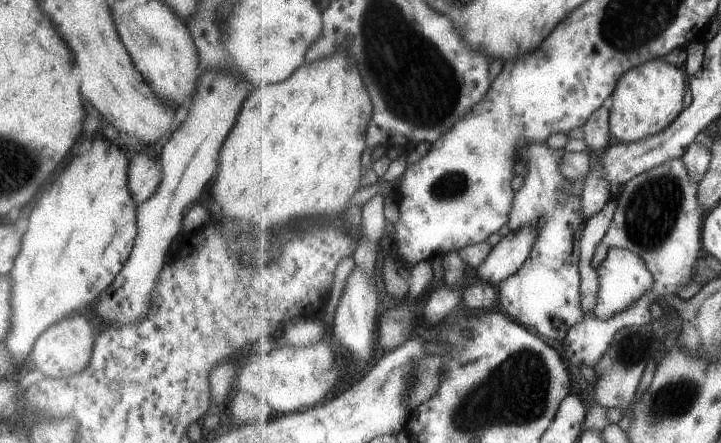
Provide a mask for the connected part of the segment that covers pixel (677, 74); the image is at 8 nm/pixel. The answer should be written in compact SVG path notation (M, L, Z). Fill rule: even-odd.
M652 59L634 67L621 78L612 96L611 125L614 140L636 142L657 135L673 125L685 112L685 100L690 90L690 78L684 67L662 59Z

